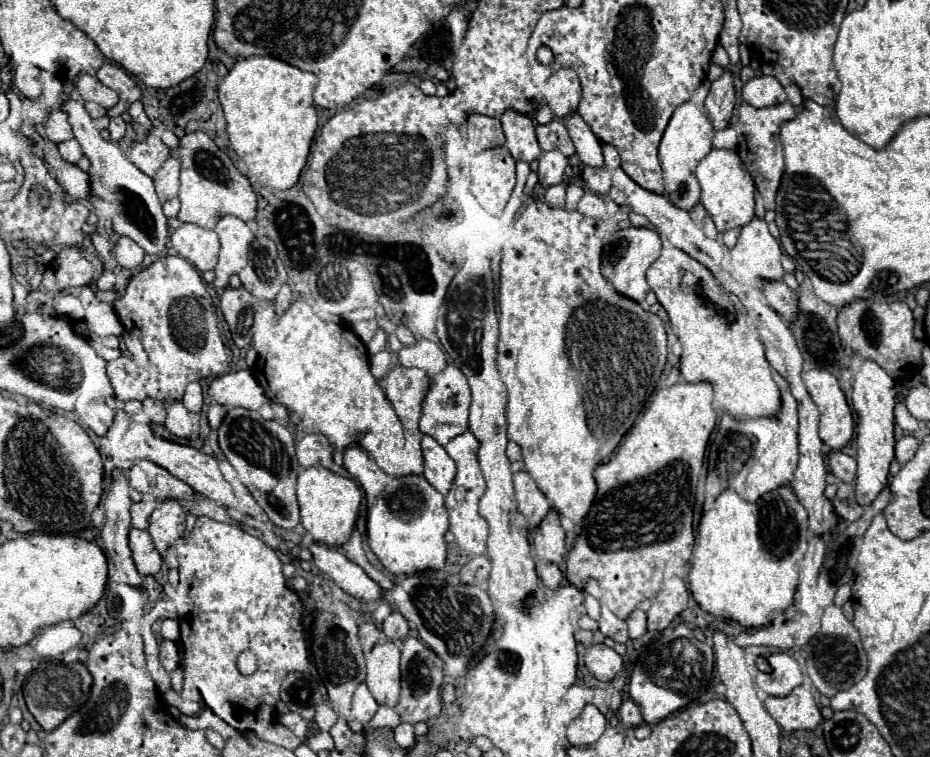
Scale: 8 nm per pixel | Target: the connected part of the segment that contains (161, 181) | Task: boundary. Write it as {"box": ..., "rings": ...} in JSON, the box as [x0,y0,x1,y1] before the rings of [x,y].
{"box":[155,153,181,197],"rings":[[[171,153],[155,175],[155,187],[157,187],[159,197],[177,195],[177,191],[179,191],[179,171],[181,171],[181,163],[179,163],[177,155]]]}

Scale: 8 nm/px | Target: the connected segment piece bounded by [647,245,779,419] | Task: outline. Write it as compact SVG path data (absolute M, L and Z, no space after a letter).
M667 245L661 257L647 269L647 283L657 297L657 303L665 309L669 323L675 327L677 341L681 345L679 371L687 381L711 381L715 387L715 405L731 411L737 417L761 417L771 415L779 407L779 391L771 379L773 369L763 357L763 345L755 333L749 333L745 317L737 311L731 295L717 283L717 279L697 259L685 251Z

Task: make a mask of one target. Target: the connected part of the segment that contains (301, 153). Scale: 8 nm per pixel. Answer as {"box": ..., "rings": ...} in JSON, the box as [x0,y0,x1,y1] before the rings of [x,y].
{"box":[219,55,317,189],"rings":[[[255,55],[255,57],[237,57],[229,73],[223,77],[219,85],[219,101],[225,111],[227,131],[231,145],[235,147],[237,155],[245,161],[251,175],[259,181],[275,187],[275,189],[289,189],[297,179],[307,161],[309,145],[313,133],[317,129],[317,111],[313,101],[313,89],[317,85],[317,75],[311,71],[303,71],[293,67],[287,61],[269,55]]]}

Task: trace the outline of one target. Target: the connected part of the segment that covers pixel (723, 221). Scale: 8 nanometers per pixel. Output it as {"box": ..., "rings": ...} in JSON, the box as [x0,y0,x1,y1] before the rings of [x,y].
{"box":[695,147,755,231],"rings":[[[713,147],[697,165],[695,175],[701,183],[701,203],[705,205],[707,213],[713,217],[719,231],[745,225],[755,215],[753,211],[753,179],[745,167],[745,163],[739,159],[739,155],[731,149],[717,149]]]}

